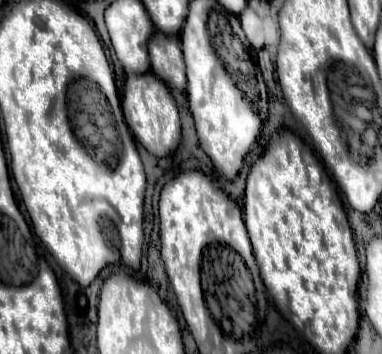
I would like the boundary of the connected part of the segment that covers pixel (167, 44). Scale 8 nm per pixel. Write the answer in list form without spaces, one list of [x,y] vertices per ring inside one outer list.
[[[156,32],[150,38],[150,64],[152,74],[158,76],[168,88],[186,88],[186,70],[178,36],[166,36]]]

